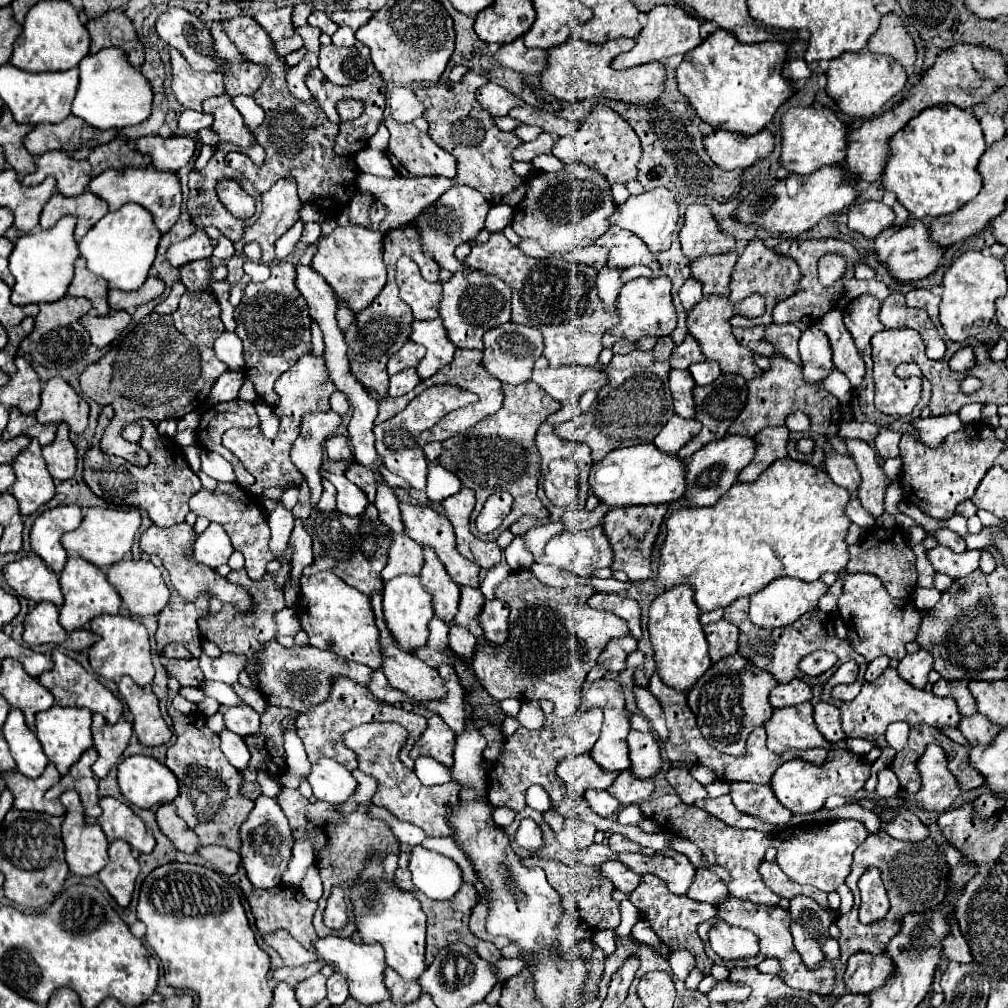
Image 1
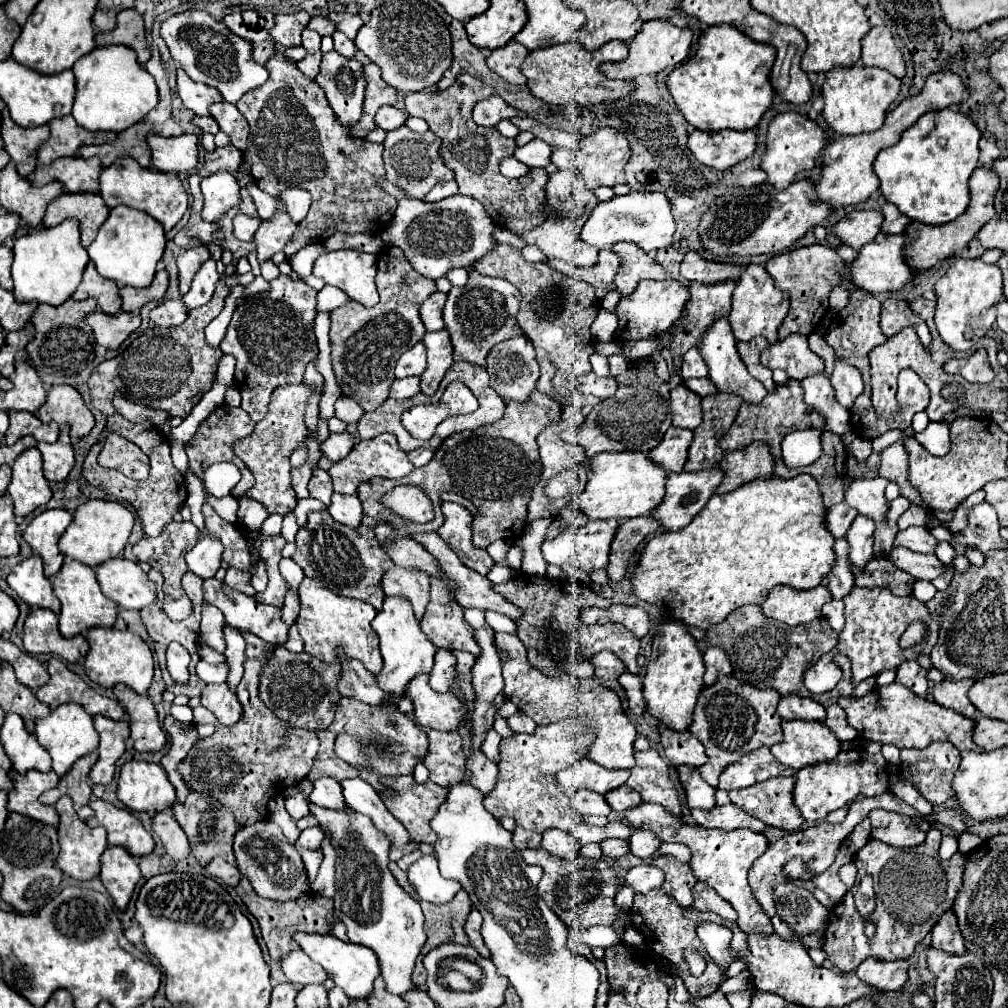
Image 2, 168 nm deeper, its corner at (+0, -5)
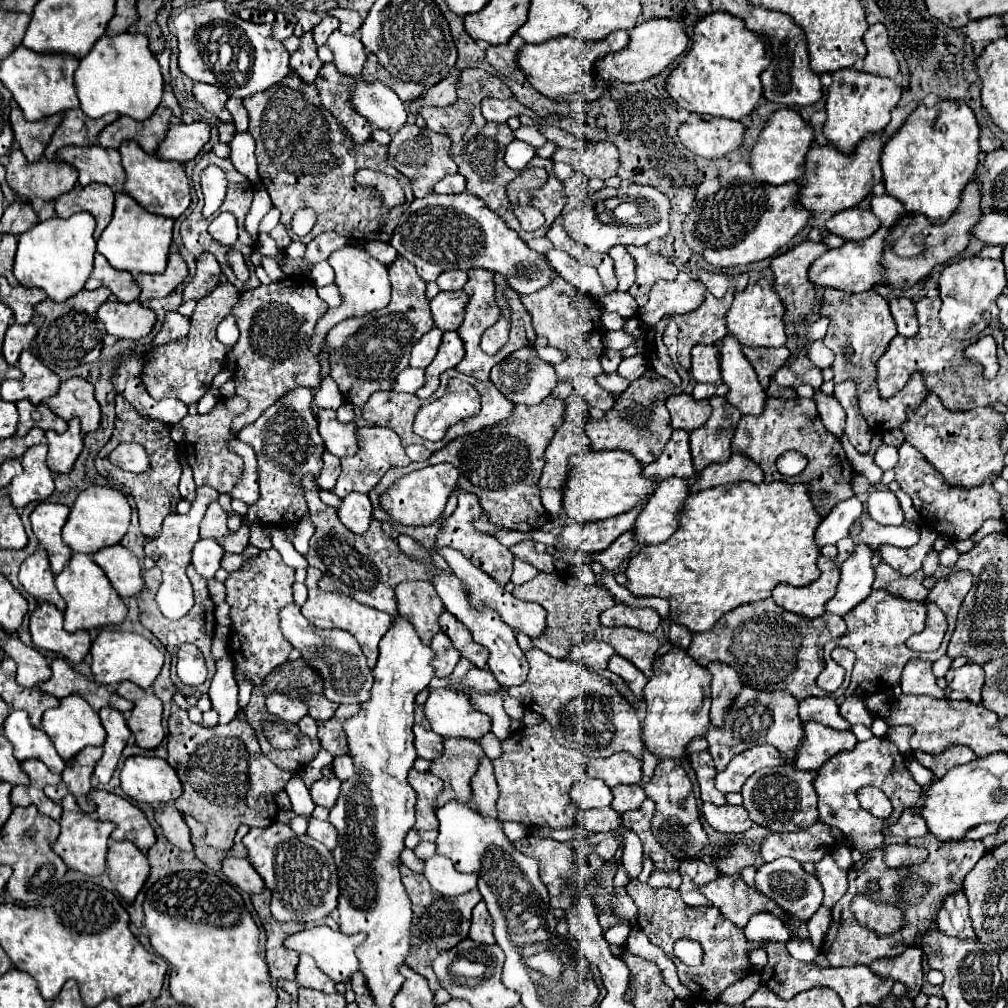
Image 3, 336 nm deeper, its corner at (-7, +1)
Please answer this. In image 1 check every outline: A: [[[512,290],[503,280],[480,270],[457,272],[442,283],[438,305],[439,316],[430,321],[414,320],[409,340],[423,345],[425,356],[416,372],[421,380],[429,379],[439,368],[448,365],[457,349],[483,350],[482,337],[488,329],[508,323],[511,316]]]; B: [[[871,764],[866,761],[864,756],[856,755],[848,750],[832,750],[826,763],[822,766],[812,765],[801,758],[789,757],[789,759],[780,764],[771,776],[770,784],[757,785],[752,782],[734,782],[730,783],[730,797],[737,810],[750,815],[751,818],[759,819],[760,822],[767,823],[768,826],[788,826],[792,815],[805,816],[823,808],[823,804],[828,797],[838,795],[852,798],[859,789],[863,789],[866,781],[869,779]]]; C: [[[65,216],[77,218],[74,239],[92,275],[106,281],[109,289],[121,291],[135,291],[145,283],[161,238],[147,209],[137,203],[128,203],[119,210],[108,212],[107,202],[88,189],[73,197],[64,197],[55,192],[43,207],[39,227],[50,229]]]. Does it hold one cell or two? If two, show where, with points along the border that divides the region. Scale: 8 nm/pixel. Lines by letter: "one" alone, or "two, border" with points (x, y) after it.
A: two, border (438, 318), (441, 319), (446, 336), (458, 348)
B: two, border (770, 784), (771, 792), (792, 814)
C: two, border (108, 212), (92, 227), (78, 242)

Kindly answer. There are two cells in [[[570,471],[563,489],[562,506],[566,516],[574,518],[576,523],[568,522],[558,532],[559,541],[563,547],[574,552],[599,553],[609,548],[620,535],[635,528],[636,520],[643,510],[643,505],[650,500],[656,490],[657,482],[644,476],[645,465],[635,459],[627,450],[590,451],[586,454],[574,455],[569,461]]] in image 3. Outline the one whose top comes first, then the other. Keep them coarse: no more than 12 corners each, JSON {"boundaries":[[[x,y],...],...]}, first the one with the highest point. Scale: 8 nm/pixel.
{"boundaries":[[[627,450],[574,455],[562,506],[576,523],[646,503],[657,482]],[[643,503],[607,520],[568,522],[563,547],[599,553],[635,528]]]}

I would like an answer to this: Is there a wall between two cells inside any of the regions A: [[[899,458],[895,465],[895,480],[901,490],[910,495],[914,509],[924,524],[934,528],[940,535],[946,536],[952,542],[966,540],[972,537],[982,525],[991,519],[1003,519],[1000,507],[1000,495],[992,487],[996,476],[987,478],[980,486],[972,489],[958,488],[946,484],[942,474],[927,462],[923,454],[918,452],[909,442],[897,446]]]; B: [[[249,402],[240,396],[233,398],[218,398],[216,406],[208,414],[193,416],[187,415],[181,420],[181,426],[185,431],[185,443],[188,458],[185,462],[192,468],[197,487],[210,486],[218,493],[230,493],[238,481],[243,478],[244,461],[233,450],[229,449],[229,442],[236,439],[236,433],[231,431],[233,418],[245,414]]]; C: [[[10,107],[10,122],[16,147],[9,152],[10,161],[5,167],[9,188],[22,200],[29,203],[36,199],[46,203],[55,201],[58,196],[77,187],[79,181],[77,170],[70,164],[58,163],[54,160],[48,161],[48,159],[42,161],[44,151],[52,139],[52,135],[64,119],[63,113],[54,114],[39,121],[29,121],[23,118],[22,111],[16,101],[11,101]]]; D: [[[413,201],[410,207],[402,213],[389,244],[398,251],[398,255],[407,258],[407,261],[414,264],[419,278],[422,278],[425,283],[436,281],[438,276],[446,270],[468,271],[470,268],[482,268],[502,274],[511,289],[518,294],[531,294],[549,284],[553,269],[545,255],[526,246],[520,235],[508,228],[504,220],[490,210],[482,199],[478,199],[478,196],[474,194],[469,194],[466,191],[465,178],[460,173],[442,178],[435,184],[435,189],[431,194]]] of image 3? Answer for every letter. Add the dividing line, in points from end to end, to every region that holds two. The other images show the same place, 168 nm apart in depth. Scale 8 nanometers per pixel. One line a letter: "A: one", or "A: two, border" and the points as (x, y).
A: one
B: one
C: two, border (15, 147), (30, 162), (41, 159)
D: two, border (465, 191), (450, 194), (434, 192)

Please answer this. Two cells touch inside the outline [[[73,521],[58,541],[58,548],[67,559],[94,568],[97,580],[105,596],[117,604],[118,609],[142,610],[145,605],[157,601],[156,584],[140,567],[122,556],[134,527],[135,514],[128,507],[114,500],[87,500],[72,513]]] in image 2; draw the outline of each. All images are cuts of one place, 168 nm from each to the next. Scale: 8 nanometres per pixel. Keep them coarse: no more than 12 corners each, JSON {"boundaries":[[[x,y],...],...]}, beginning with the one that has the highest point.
{"boundaries":[[[87,500],[58,541],[95,569],[122,555],[136,519],[114,500]],[[122,555],[94,569],[118,609],[157,601],[156,584]]]}

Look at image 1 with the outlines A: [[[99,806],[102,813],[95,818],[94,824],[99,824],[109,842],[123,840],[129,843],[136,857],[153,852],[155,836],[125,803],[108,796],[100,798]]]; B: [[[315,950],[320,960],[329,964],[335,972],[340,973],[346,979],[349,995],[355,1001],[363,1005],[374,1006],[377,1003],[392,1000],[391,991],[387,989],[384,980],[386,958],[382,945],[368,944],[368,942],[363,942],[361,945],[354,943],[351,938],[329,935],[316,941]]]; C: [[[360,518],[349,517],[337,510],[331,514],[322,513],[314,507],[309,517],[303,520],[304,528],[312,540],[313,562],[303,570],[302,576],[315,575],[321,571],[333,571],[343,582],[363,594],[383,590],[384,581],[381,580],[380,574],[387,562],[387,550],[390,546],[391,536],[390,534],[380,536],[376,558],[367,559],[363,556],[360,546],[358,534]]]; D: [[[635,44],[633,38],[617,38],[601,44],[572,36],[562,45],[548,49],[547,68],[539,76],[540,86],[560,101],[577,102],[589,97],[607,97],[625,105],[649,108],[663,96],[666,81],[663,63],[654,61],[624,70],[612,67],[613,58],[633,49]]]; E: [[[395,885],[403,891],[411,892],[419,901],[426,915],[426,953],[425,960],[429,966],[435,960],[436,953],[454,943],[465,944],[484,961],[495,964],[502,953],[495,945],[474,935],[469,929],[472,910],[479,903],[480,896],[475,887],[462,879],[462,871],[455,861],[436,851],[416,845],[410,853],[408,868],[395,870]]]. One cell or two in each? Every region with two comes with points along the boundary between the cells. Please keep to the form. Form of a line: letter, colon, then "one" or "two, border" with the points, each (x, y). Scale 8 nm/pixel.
A: one
B: one
C: one
D: one
E: two, border (408, 868), (414, 886), (427, 897), (438, 901), (444, 901), (454, 895), (463, 881)

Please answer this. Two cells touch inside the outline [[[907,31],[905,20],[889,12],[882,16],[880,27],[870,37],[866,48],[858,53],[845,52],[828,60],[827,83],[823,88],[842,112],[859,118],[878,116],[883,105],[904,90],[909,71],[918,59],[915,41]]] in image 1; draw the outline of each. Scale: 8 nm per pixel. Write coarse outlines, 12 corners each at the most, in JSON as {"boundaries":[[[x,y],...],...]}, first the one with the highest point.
{"boundaries":[[[889,12],[870,37],[871,53],[911,71],[918,58],[905,20]],[[842,53],[823,88],[840,110],[878,116],[909,71],[891,55]]]}

